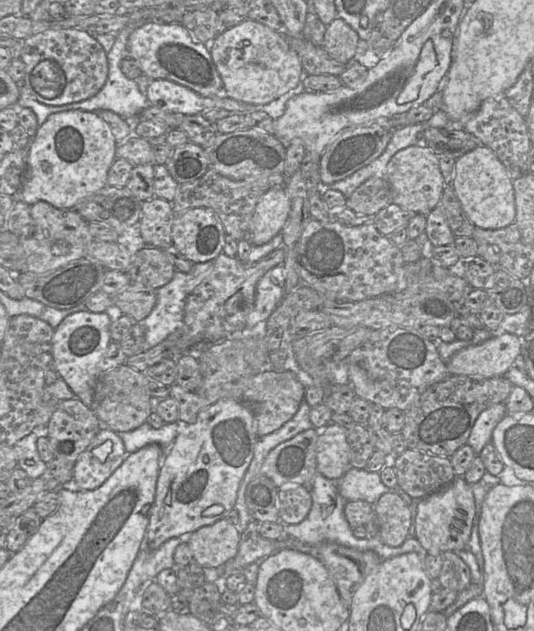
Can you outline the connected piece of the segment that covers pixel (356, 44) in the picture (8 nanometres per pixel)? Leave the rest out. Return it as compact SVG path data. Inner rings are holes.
M337 17L326 26L322 47L335 60L349 63L362 49L362 42L350 25Z

